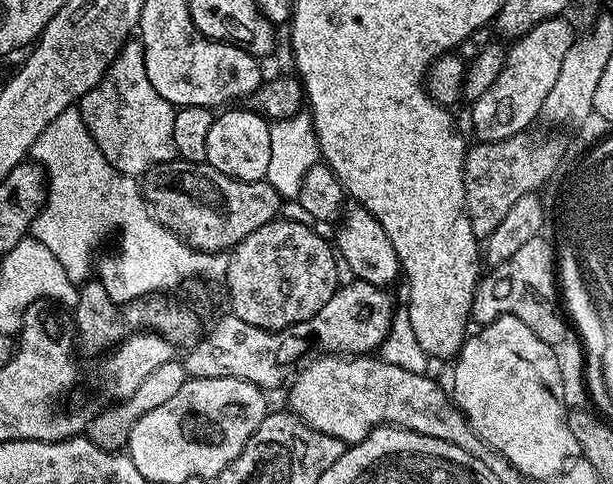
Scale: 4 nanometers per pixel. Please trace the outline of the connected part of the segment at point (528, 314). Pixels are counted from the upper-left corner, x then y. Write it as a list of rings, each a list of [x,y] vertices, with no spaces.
[[[541,235],[530,239],[506,263],[491,268],[476,286],[476,297],[472,301],[471,320],[477,326],[483,327],[494,323],[496,317],[517,317],[542,339],[542,343],[553,347],[568,337],[570,325],[565,314],[556,310],[558,305],[558,256],[552,250],[552,245]]]

